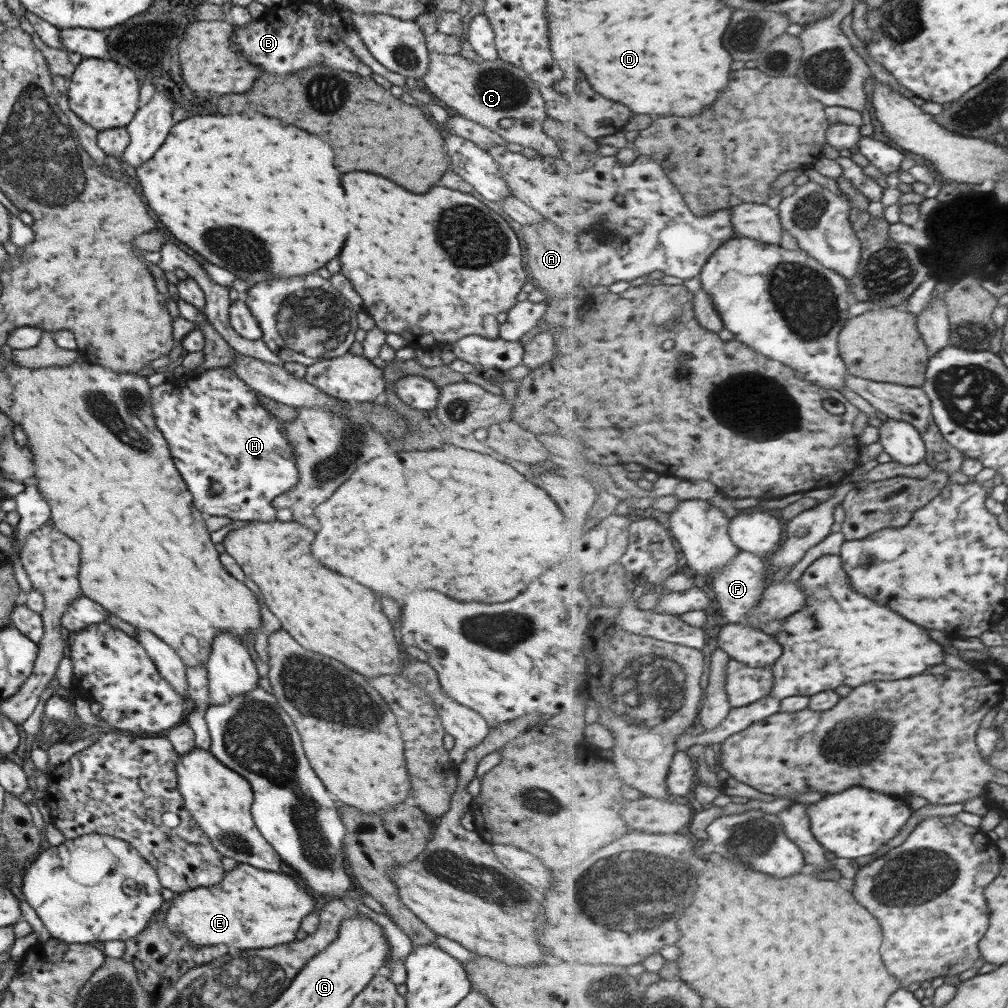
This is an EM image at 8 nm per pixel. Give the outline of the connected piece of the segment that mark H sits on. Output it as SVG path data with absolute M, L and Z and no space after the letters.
M216 367L215 369L200 372L195 377L194 380L188 382L188 386L182 379L177 379L173 380L174 382L163 382L163 384L152 387L149 390L156 428L163 435L173 464L191 493L193 506L200 513L205 512L209 516L224 516L231 518L232 521L273 522L275 520L275 512L270 508L271 501L273 498L293 488L298 481L298 469L296 462L294 462L294 454L290 447L290 442L288 442L286 434L282 430L282 426L280 426L280 420L277 420L263 409L259 399L255 396L255 392L251 391L245 383L239 380L230 368Z

